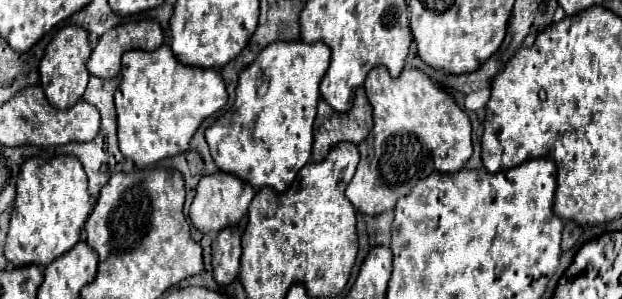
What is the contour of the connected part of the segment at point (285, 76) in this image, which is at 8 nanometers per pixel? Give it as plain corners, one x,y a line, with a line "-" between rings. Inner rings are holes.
274,42
266,46
256,62
240,72
232,112
220,116
206,130
216,166
256,188
268,186
280,194
288,190
298,170
310,160
312,124
320,100
318,86
328,66
330,48
322,42
-
262,82
268,82
264,96
258,94

